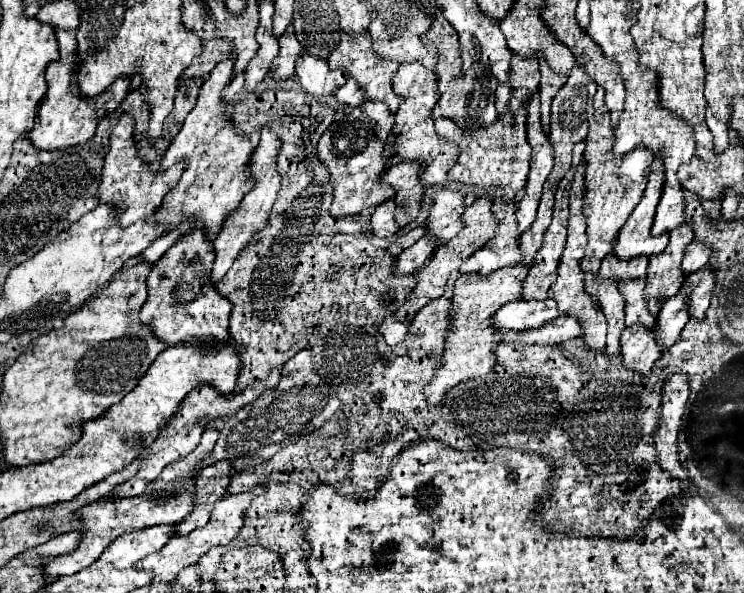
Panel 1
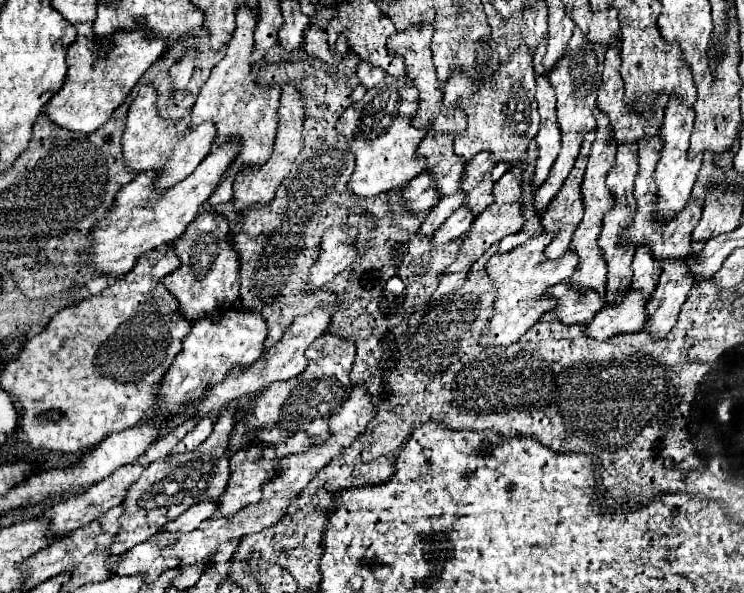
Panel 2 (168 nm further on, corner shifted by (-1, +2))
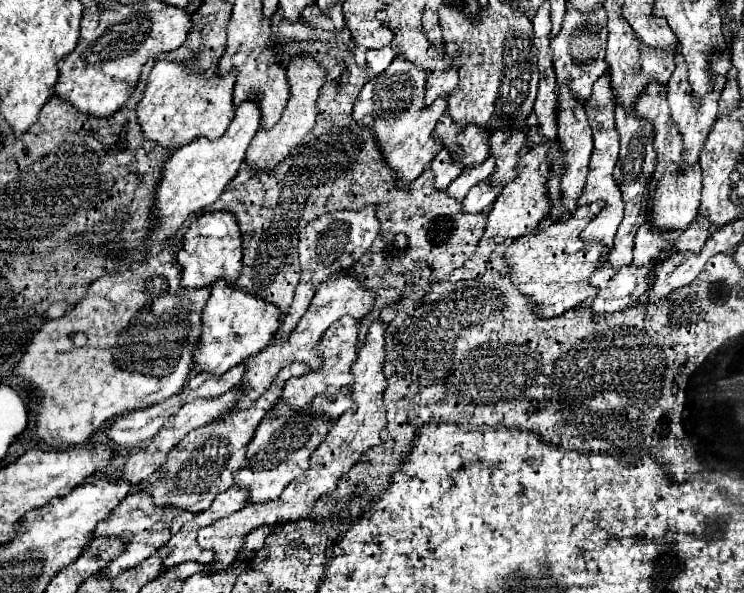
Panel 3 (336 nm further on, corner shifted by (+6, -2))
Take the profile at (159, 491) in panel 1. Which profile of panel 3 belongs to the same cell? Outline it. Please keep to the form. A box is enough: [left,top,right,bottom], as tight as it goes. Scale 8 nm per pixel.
[148,362,310,512]

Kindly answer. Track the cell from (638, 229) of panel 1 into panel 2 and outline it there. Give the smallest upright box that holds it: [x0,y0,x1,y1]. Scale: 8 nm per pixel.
[653,104,703,224]

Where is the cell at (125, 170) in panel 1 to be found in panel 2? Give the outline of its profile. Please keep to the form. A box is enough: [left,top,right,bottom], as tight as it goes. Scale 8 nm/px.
[123,86,215,192]

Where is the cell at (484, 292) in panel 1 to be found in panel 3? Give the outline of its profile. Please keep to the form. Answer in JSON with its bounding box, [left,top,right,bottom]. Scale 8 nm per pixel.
[506,202,608,316]

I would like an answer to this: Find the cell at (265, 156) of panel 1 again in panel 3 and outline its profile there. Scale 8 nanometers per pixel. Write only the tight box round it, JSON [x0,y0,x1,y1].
[246,54,328,170]

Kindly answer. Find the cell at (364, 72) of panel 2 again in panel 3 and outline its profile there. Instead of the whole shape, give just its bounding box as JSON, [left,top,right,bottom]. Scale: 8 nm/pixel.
[368,44,396,76]

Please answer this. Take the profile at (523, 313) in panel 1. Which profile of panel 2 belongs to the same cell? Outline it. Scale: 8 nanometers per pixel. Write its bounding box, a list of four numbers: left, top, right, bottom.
[543,282,607,324]

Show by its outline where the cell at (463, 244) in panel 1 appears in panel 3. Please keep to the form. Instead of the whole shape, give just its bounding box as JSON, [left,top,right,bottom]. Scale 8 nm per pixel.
[486,144,552,242]

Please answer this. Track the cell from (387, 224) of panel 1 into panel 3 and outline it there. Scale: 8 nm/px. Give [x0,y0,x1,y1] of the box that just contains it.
[430,148,464,190]

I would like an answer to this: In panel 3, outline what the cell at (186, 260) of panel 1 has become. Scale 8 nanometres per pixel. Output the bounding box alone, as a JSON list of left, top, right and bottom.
[178,212,242,288]

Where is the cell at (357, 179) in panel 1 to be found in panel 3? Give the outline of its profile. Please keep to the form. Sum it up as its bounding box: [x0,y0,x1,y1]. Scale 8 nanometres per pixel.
[354,56,448,184]

